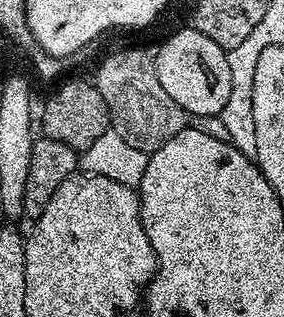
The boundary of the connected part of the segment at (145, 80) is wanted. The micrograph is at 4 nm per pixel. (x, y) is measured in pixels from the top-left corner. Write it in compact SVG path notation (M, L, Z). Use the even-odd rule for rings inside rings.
M119 49L111 53L99 65L93 76L94 85L101 91L107 110L111 112L110 128L125 143L137 147L137 151L148 155L156 153L161 146L169 143L173 135L188 128L189 115L169 95L165 95L165 87L161 87L161 79L157 79L154 56L143 49Z

